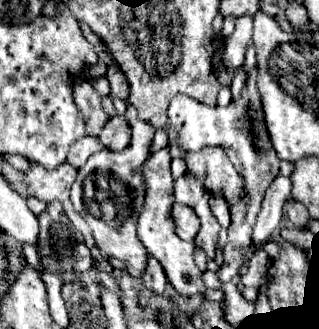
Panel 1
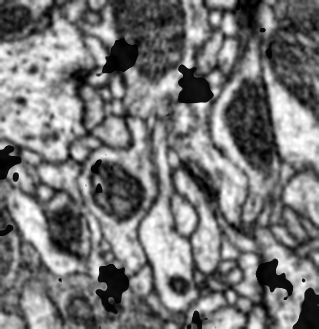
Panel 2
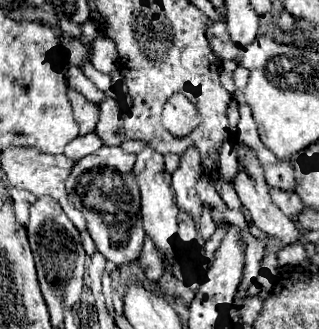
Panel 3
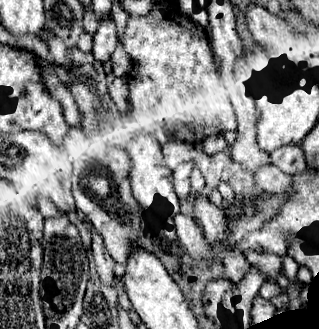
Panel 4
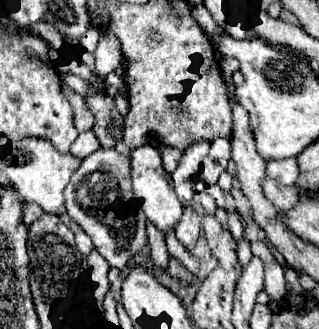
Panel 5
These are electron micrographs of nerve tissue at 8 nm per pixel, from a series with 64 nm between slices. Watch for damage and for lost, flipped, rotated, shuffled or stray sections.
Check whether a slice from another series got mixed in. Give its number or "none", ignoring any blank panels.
none

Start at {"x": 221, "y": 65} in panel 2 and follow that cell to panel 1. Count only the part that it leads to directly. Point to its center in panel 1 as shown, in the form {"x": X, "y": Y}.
{"x": 235, "y": 48}

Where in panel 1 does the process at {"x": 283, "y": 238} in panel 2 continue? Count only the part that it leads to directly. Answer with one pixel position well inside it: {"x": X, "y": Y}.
{"x": 303, "y": 239}

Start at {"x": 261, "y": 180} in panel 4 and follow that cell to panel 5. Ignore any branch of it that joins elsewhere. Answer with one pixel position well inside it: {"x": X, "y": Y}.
{"x": 285, "y": 198}

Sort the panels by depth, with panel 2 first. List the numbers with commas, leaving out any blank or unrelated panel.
2, 1, 3, 5, 4

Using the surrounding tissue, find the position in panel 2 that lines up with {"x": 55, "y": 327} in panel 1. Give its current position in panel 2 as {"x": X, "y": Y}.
{"x": 53, "y": 325}

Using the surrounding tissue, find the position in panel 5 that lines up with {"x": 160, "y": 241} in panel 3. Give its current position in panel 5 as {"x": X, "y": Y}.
{"x": 165, "y": 237}

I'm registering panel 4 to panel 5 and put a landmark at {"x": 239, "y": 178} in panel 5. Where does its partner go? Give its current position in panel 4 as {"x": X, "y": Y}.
{"x": 243, "y": 176}

